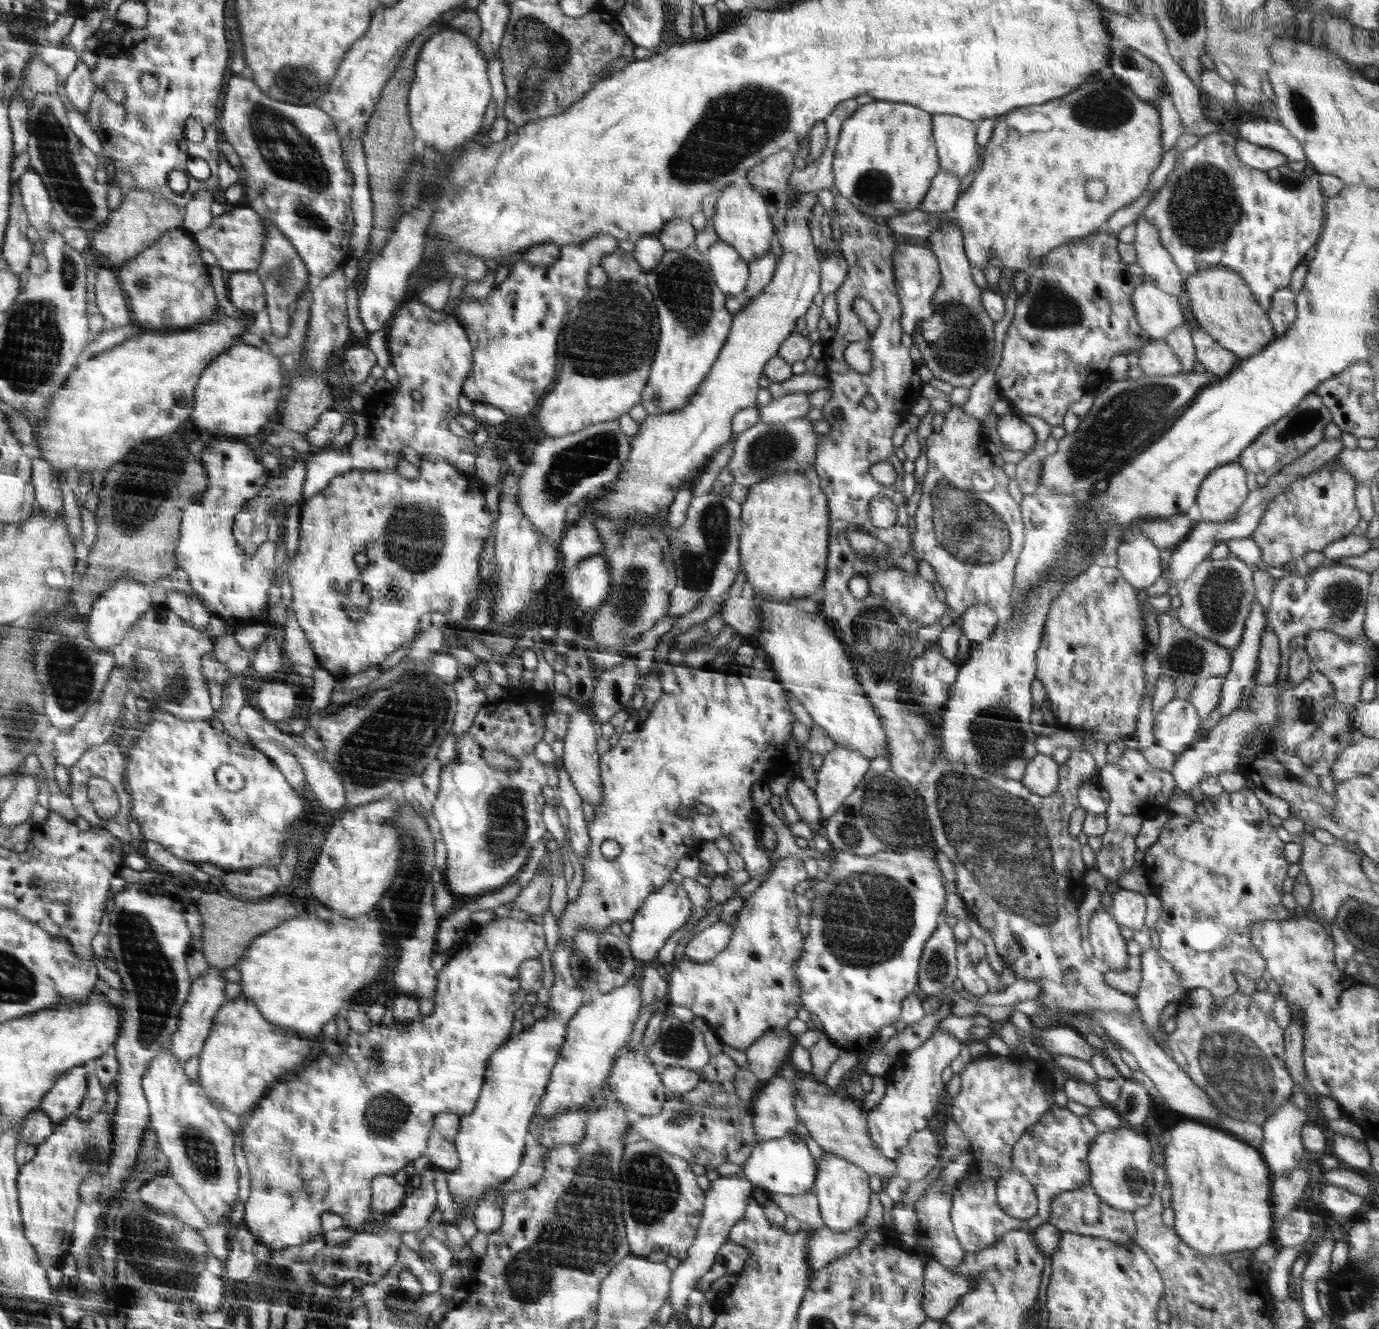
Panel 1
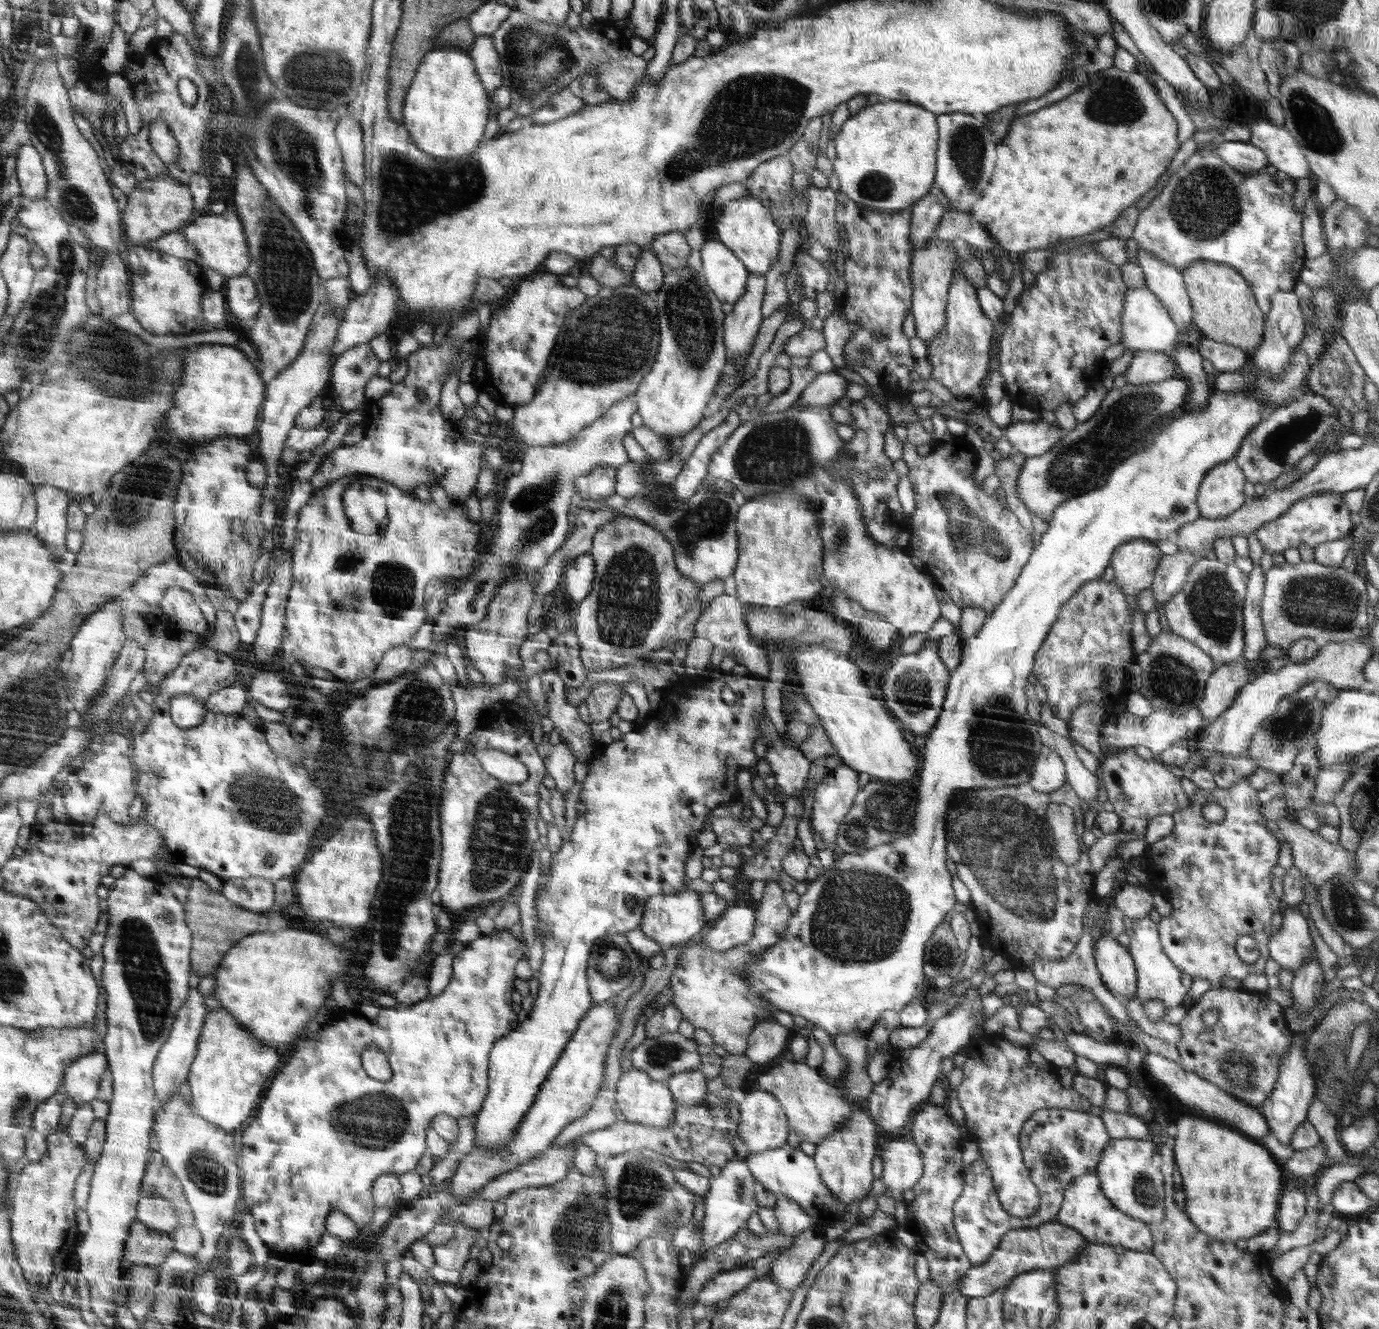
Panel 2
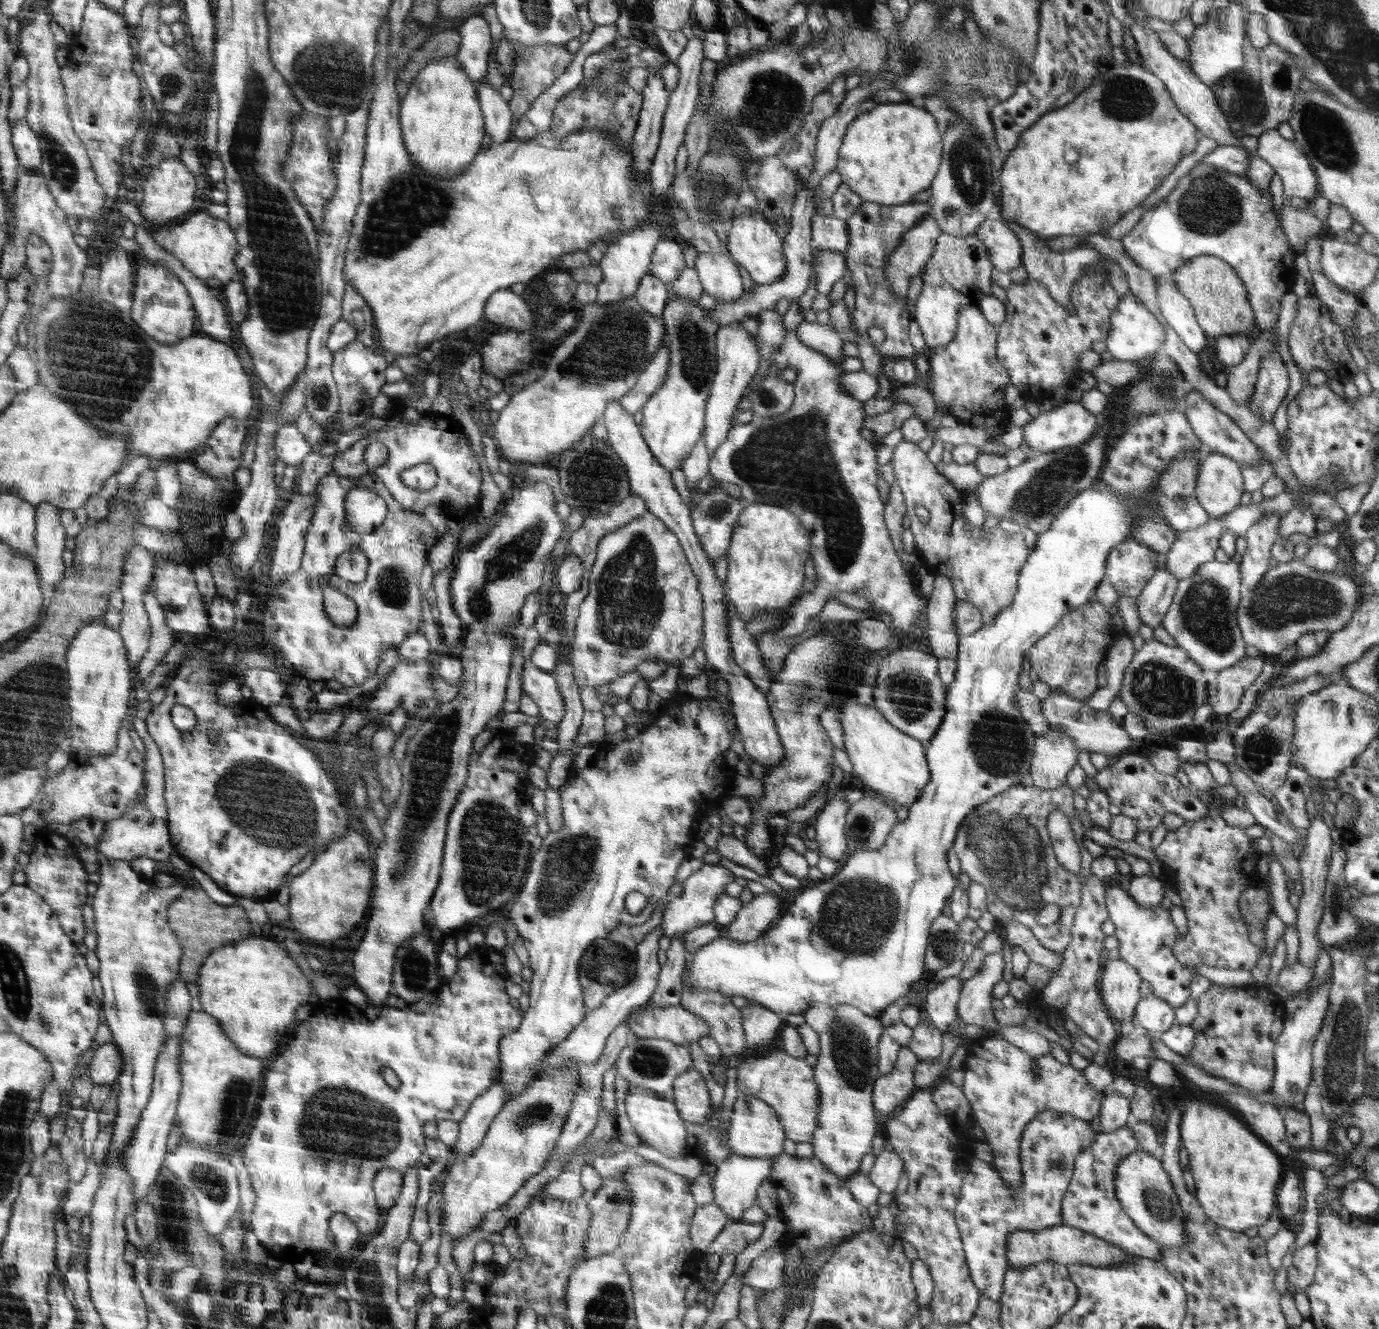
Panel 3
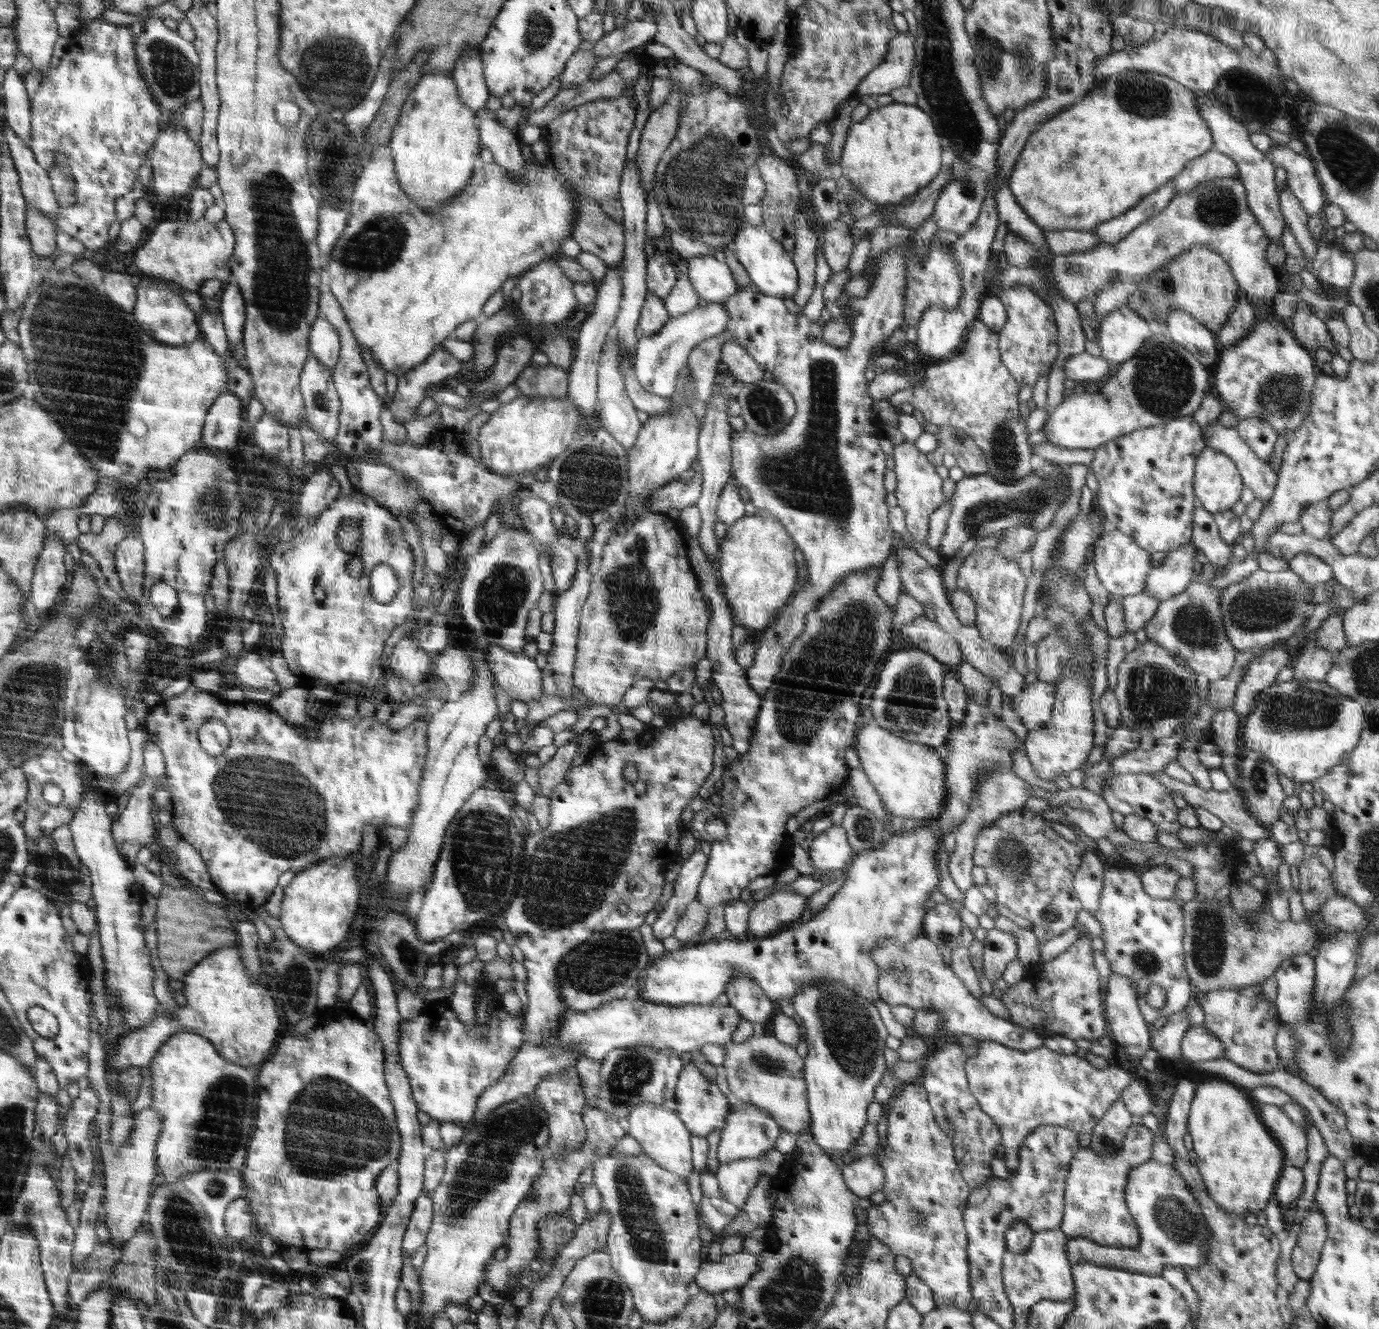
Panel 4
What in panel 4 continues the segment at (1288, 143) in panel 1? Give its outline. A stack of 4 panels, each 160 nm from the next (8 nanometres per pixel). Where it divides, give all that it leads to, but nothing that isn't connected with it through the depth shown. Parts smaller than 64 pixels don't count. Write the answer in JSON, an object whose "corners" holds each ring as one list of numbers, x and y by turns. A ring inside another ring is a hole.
{"corners":[[1274,143,1267,157,1286,170,1287,187,1301,202,1309,218,1322,212,1328,201,1310,157,1294,152,1288,145]]}

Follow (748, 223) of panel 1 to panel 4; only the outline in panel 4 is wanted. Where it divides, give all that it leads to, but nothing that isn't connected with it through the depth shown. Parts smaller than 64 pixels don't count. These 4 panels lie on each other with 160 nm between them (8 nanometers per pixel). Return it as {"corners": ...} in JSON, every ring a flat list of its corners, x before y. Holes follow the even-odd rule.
{"corners":[[746,223,735,236,734,252,738,262,744,266,744,270,752,279,752,283,760,292,768,296,776,296,783,301,794,300,800,288,798,269,796,268,794,256,786,252,785,248,771,238,771,234,762,225]]}

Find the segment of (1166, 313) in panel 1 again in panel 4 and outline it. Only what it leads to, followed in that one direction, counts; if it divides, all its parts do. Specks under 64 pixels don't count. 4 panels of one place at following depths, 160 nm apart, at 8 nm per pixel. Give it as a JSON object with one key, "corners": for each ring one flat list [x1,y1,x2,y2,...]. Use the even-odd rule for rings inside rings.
{"corners":[[1127,304,1110,312,1101,320,1100,326,1098,346,1102,349,1102,357,1113,367,1132,358,1144,341,1156,331,1142,315,1132,312]]}

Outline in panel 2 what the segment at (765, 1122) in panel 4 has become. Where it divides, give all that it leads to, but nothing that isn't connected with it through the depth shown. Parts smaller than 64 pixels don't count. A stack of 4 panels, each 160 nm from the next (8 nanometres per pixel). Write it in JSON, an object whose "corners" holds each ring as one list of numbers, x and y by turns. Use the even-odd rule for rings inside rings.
{"corners":[[747,1090,739,1111,738,1134,749,1154,780,1148,787,1143,789,1118,771,1092]]}

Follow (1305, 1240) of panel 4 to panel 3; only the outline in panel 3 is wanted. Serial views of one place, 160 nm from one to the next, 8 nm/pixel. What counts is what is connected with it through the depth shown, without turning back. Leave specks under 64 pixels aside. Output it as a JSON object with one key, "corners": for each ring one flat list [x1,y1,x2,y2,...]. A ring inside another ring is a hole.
{"corners":[[1315,1242,1298,1248,1293,1254,1292,1266,1287,1268,1289,1292,1304,1291,1312,1284,1317,1268,1317,1244]]}

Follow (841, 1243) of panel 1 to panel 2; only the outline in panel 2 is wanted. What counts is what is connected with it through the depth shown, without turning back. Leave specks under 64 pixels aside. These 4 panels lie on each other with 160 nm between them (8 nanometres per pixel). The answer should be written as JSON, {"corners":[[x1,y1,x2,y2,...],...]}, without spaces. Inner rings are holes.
{"corners":[[806,1229,796,1236,794,1246,777,1256,768,1265,764,1276,793,1291,806,1279,808,1269,824,1254,826,1241,814,1229]]}

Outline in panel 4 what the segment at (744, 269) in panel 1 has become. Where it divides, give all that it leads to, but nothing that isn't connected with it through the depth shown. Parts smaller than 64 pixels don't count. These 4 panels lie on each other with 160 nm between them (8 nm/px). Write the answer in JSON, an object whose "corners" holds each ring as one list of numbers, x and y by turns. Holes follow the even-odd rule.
{"corners":[[696,255,686,261,688,277,699,299,706,303,720,303,736,292,732,272,726,262,718,262,718,256]]}

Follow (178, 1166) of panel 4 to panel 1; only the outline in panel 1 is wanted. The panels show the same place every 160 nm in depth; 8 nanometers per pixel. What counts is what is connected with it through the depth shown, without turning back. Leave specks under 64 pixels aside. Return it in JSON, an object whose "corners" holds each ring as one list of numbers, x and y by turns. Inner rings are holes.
{"corners":[[240,996,226,1001,214,1017,198,1067,198,1078,209,1099,242,1118,280,1076,294,1072,294,1066,302,1068,312,1048,290,1031,266,1020,253,1000]]}

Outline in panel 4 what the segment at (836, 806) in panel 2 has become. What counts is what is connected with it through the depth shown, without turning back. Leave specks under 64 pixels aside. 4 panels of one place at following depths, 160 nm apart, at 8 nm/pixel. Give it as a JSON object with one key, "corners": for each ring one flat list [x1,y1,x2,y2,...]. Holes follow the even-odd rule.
{"corners":[[830,826,816,836,809,846,812,864,818,870,844,869,846,862,852,858,852,848,846,842,846,832,841,826]]}

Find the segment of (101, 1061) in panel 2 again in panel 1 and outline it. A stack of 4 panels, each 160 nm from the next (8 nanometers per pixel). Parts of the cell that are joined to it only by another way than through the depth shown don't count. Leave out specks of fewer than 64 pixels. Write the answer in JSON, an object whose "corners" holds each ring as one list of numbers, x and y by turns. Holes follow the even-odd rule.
{"corners":[[79,1065,60,1076,56,1086,44,1097,40,1109,45,1110,56,1123,78,1111,87,1095,87,1074,84,1065]]}

